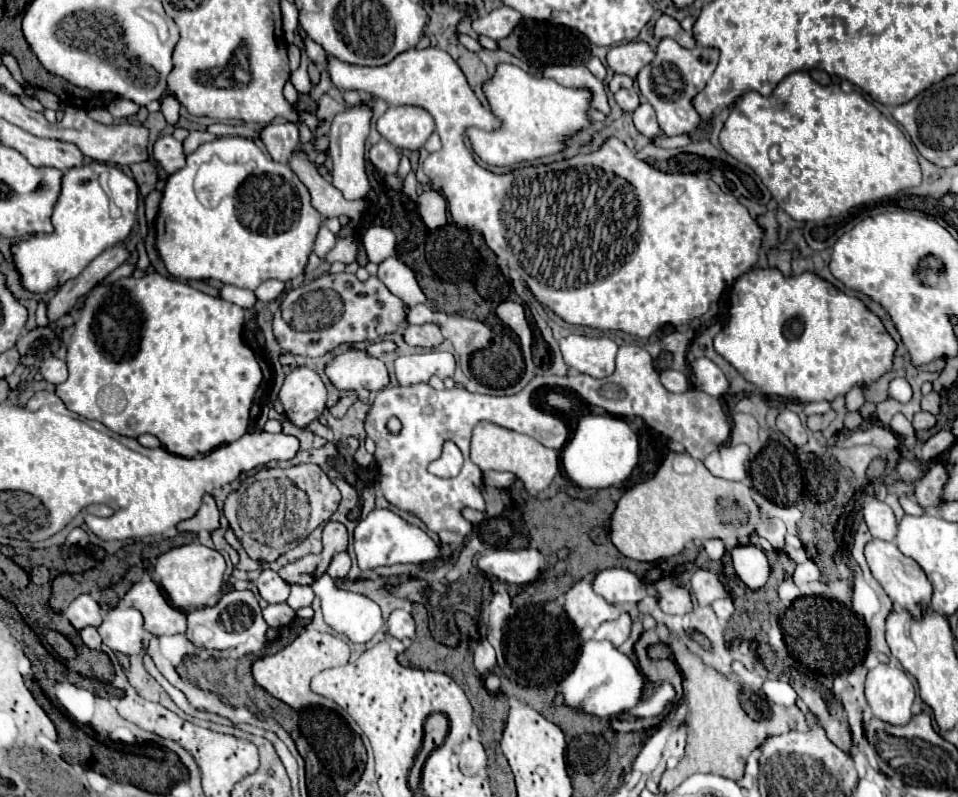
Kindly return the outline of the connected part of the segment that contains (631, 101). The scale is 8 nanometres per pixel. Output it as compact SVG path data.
M619 90L615 92L615 102L623 112L633 112L639 106L639 96L635 90Z

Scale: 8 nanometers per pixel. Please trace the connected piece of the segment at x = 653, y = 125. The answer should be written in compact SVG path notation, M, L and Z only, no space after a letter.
M641 102L641 106L633 112L633 124L643 136L657 136L659 134L659 124L655 120L655 110L649 102Z

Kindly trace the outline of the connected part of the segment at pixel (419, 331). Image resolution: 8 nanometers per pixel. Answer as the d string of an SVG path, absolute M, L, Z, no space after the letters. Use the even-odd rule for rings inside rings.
M421 324L421 326L407 326L403 332L403 338L409 346L421 346L421 348L437 348L443 344L443 334L437 324Z

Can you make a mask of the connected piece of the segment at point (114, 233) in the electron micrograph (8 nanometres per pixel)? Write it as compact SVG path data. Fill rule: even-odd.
M85 164L79 168L71 168L63 176L63 188L59 194L59 200L53 210L53 234L37 234L31 236L19 244L13 246L13 256L21 274L21 282L31 292L47 292L55 286L65 284L69 278L75 278L81 274L81 270L105 248L111 248L115 242L123 242L133 224L135 224L135 212L139 204L139 188L137 184L127 178L123 172L117 174L125 182L125 186L113 188L115 190L115 208L119 210L119 216L113 218L111 198L109 194L99 186L97 176L101 172L107 172L111 180L115 178L115 168L105 164Z

